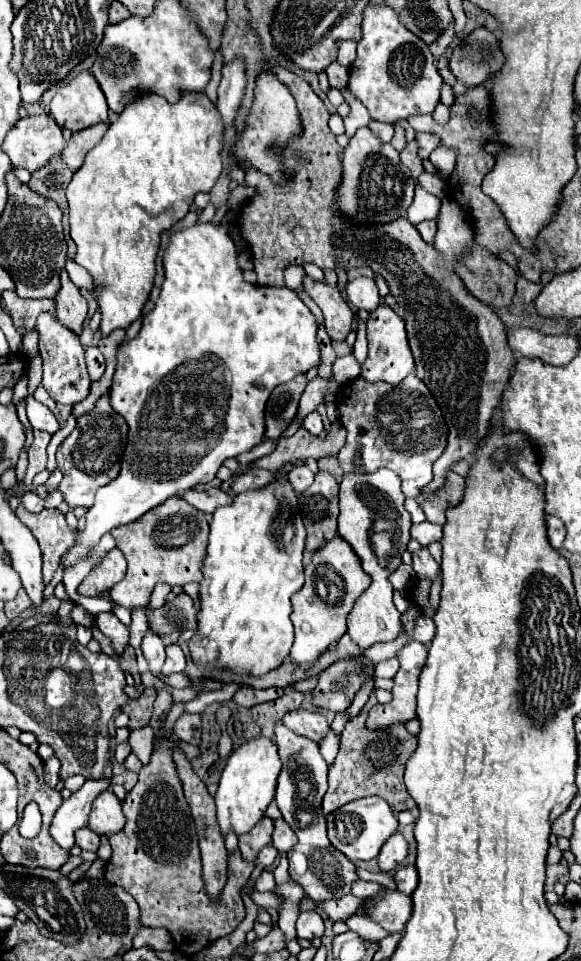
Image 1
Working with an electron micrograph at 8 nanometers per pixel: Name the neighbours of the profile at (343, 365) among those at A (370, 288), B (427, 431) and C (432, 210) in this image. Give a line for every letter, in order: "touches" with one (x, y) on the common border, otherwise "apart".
A: apart
B: touches (351, 380)
C: apart

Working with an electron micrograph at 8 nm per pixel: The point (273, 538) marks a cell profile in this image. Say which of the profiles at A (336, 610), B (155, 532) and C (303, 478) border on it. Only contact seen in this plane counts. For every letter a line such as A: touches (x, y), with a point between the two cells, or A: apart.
A: touches (291, 608)
B: touches (204, 551)
C: touches (292, 487)

